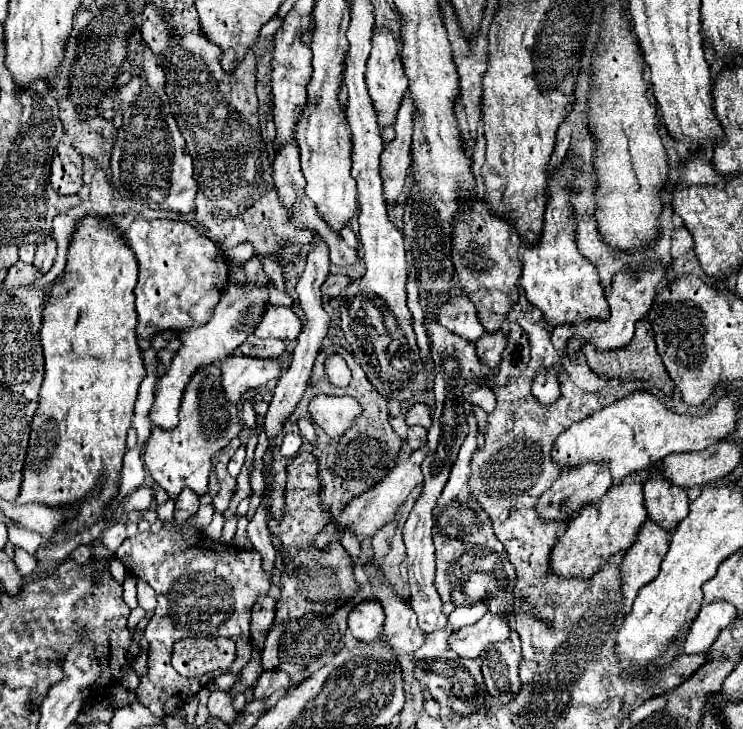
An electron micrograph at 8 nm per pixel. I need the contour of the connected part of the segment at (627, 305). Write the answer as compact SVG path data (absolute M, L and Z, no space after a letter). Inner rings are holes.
M656 263L654 269L650 269L650 271L642 271L636 279L626 271L620 271L614 277L612 287L606 291L606 301L610 305L610 319L608 321L584 321L584 323L580 323L576 333L568 339L566 355L572 357L576 351L582 351L582 347L586 343L592 343L598 351L612 351L612 349L626 347L632 341L634 325L648 313L652 299L656 295L656 287L664 277L666 277L664 267L660 263Z

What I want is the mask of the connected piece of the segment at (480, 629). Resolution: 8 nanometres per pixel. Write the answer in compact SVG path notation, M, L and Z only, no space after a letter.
M488 615L476 621L474 625L464 627L462 633L452 633L448 639L450 649L458 657L476 659L482 649L486 649L490 643L506 641L510 635L510 625L500 615Z

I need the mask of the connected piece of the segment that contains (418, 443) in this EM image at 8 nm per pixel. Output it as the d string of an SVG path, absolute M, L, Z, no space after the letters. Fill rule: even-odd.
M414 425L414 427L408 427L408 433L406 433L406 443L410 445L410 449L418 449L426 443L426 429L420 427L420 425Z

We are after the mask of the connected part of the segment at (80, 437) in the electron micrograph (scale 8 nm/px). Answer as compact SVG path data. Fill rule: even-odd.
M84 215L78 225L76 231L72 233L70 245L68 245L68 257L66 257L66 269L62 271L60 277L54 279L54 283L48 287L46 297L44 297L44 327L40 327L40 343L42 343L42 351L44 351L44 367L46 367L46 375L44 375L44 383L40 389L40 407L34 413L34 421L32 421L32 433L30 433L30 447L28 447L28 455L26 455L26 463L24 463L24 481L22 481L22 491L18 495L18 503L46 503L50 507L58 507L58 505L68 505L68 503L80 503L84 497L84 503L80 505L80 513L78 517L70 523L64 525L62 535L70 537L76 535L84 529L88 529L90 525L98 523L104 519L106 507L110 503L110 499L114 497L114 493L118 491L118 479L120 479L120 469L122 469L122 457L126 453L126 431L130 427L132 415L134 415L134 401L138 397L138 387L140 381L146 377L146 369L142 363L142 353L138 347L138 339L136 339L136 325L138 325L138 317L134 311L134 297L132 297L132 289L136 287L136 279L138 279L138 265L136 265L136 255L128 249L128 241L124 241L118 225L114 225L112 221L108 221L106 217L98 217L98 215ZM100 477L104 477L104 485L102 485L102 493L94 495L96 483L100 481Z

